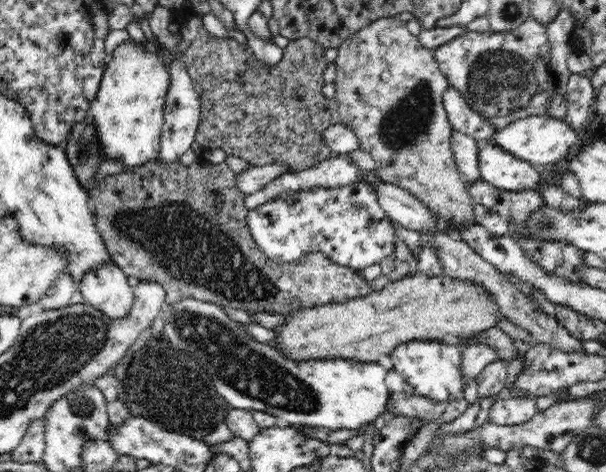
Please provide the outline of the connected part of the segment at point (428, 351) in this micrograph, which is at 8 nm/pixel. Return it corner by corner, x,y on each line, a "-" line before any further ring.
419,340
410,341
396,346
391,358
393,368
400,374
417,395
428,397
438,402
452,402
464,396
464,388
468,379
464,378
462,371
462,352
453,341

